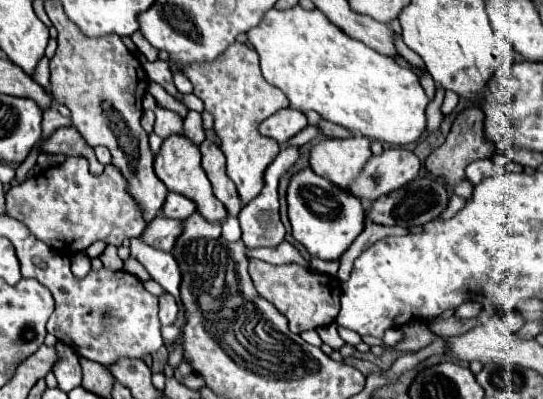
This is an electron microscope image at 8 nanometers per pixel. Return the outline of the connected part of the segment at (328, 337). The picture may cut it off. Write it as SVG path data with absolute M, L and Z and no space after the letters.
M336 322L331 323L329 326L324 326L316 329L323 343L331 346L334 350L339 351L345 342L341 339L337 331Z

